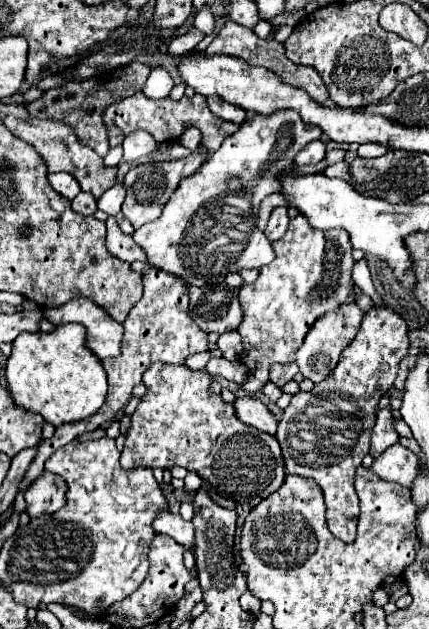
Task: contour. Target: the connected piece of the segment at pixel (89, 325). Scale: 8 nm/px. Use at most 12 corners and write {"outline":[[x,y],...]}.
{"outline":[[76,297],[44,309],[52,325],[82,323],[92,351],[118,357],[124,327],[98,303]]}

